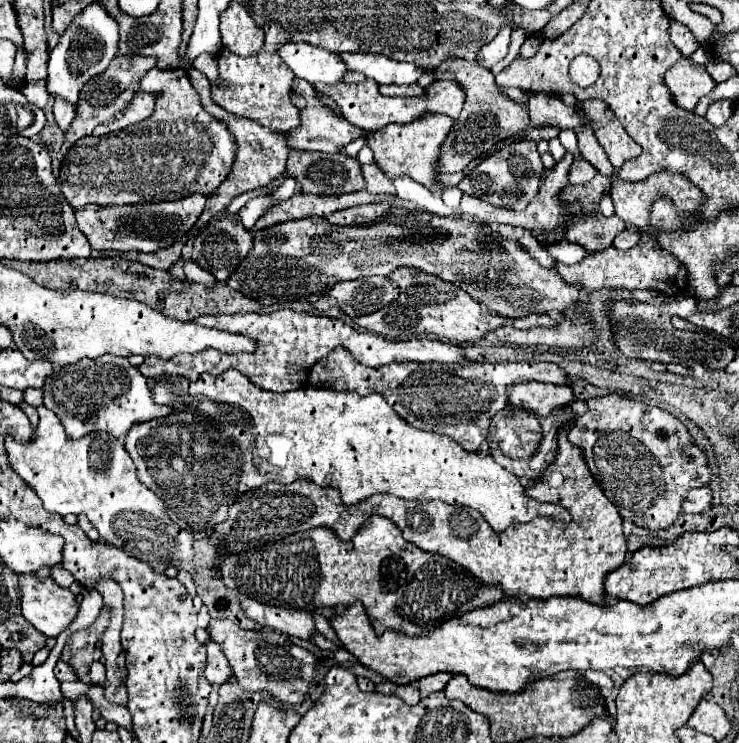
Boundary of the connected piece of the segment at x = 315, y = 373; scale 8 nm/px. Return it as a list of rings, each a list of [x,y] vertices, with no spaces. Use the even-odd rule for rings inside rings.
[[[335,347],[321,363],[315,363],[309,375],[313,387],[335,391],[355,391],[359,395],[381,393],[387,403],[413,427],[431,433],[449,435],[467,451],[477,451],[487,439],[491,419],[507,407],[505,387],[511,383],[539,381],[551,385],[571,385],[569,375],[555,363],[519,361],[519,363],[391,363],[383,367],[365,367],[345,351]]]

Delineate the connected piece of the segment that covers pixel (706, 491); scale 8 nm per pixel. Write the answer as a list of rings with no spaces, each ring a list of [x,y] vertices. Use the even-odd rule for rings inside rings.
[[[709,485],[701,489],[691,489],[687,499],[683,501],[683,513],[703,513],[711,507],[713,501],[713,491]]]

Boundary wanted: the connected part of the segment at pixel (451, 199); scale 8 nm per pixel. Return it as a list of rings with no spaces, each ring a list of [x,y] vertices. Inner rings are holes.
[[[443,187],[441,193],[443,193],[441,197],[443,197],[445,205],[449,205],[449,207],[459,207],[461,202],[461,189],[457,189],[457,187]]]

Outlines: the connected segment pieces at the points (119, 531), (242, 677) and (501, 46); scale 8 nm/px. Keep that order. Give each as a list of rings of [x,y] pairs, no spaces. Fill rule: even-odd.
[[[37,407],[39,427],[29,445],[5,439],[5,449],[13,471],[39,495],[43,507],[59,515],[87,515],[101,539],[121,547],[133,557],[151,565],[167,565],[173,561],[191,561],[195,557],[193,535],[175,525],[163,501],[153,495],[135,475],[133,461],[123,443],[103,431],[71,441],[59,417],[47,407]]]
[[[211,619],[211,623],[207,625],[207,631],[211,635],[211,639],[221,647],[223,655],[227,657],[229,665],[233,667],[233,673],[239,681],[239,685],[247,691],[267,691],[271,693],[277,701],[281,703],[289,703],[289,705],[301,705],[307,699],[309,689],[315,685],[315,655],[309,653],[307,649],[299,647],[299,645],[289,645],[289,641],[279,643],[279,633],[275,631],[247,631],[241,629],[239,625],[235,625],[229,619]]]
[[[503,27],[501,33],[497,35],[497,39],[493,39],[491,43],[487,43],[479,55],[477,55],[477,63],[485,69],[493,69],[499,61],[505,59],[507,51],[509,51],[509,37],[511,37],[511,29],[509,27]]]

